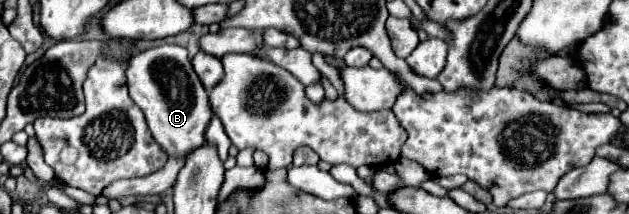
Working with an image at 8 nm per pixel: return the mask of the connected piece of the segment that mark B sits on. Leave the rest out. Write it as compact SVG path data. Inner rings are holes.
M160 45L134 55L130 59L126 77L130 97L144 111L154 141L168 157L184 157L190 149L196 149L204 143L204 133L212 117L212 109L184 47Z

